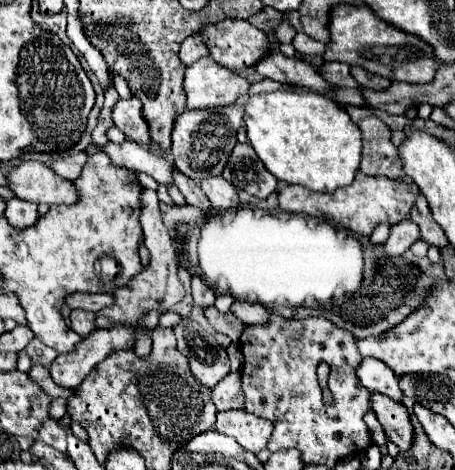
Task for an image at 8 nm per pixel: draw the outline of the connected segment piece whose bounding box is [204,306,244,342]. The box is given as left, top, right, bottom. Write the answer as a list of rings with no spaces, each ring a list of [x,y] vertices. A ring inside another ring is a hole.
[[[208,306],[208,308],[204,308],[204,314],[206,314],[208,322],[214,326],[216,332],[230,336],[232,342],[240,340],[244,324],[232,312],[220,312],[216,306]]]

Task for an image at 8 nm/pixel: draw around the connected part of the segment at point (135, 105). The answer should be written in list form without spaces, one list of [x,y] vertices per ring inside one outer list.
[[[132,96],[128,100],[118,100],[116,106],[114,106],[114,112],[112,112],[112,118],[114,118],[114,124],[136,144],[156,152],[158,156],[164,156],[164,150],[160,150],[156,146],[156,142],[152,142],[150,138],[150,130],[148,130],[148,122],[144,120],[144,114],[142,114],[142,102]]]

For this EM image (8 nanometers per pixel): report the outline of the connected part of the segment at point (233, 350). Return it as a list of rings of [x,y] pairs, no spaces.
[[[230,344],[230,346],[226,348],[226,352],[228,352],[228,358],[230,358],[230,364],[232,364],[232,370],[240,372],[240,370],[242,370],[242,366],[244,366],[244,358],[242,358],[242,352],[240,352],[240,346],[238,346],[238,344]]]

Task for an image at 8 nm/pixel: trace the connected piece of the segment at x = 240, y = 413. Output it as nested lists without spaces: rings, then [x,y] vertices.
[[[226,410],[218,412],[216,430],[220,434],[232,436],[244,450],[258,454],[262,448],[266,448],[270,440],[272,422],[256,418],[246,410]]]

